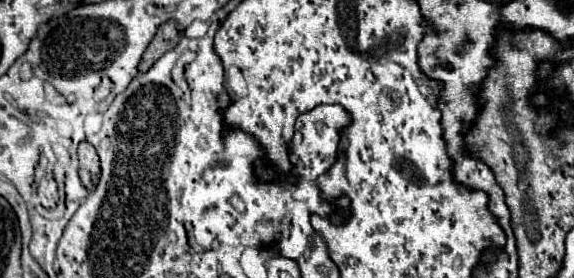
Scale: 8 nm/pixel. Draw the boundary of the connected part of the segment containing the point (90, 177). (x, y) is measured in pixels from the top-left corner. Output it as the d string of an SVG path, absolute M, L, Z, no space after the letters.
M89 142L79 144L79 178L87 190L93 190L99 182L99 156Z

